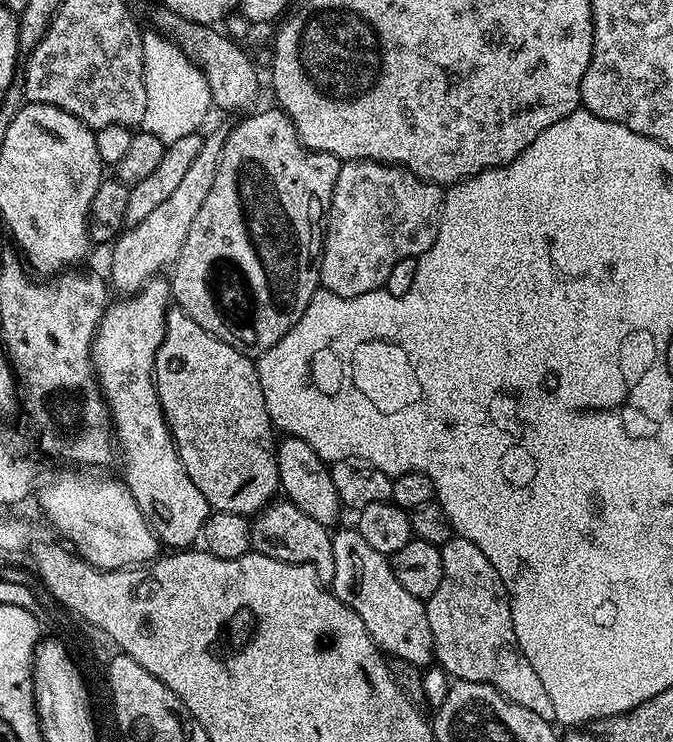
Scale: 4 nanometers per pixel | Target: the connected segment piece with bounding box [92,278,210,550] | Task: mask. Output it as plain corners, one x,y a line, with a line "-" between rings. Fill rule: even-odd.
153,278
140,291
120,298
120,301
109,303
108,311
100,319
96,328
96,337
92,339
92,368
96,372
96,381
108,402
108,412
112,416
112,426
118,448
124,451
124,472
122,479
128,485
134,502
138,502
138,510
148,520
161,545
172,550
188,550
192,544
201,539
204,524
210,515
206,498
202,498
202,490
190,482
190,474
182,466
176,444
172,441
172,432
164,417
158,398
154,373
156,371
156,355
162,346
164,323
170,307
170,284
167,279

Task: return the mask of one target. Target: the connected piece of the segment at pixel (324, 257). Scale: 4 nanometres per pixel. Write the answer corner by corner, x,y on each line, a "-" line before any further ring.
376,160
343,161
338,170
338,178
334,182
332,202
328,205
326,213
326,235
324,237
324,247
320,253
320,283
323,291
333,292
342,298
354,298
358,294
381,291
387,285
390,278
390,270
394,270
394,266
398,266
398,262
402,262
402,258
410,258
411,256
419,258
423,256
426,250
430,250
430,246
438,234
440,215
444,209
444,193
445,189
441,185
432,184
429,180
424,180
408,171
407,168
401,168
394,164
380,164

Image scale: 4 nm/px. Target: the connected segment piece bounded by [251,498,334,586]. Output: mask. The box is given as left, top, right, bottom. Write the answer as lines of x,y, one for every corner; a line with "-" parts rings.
276,498
267,508
260,509
251,521
251,526
251,551
278,558
282,562
311,564
320,575
320,583
331,585
334,578
334,550
332,532
325,525
314,522
310,514
302,514
302,510
298,510
298,506
294,506
286,498

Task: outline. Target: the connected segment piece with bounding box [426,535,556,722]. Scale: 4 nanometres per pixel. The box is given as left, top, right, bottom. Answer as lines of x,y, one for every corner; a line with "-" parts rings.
457,535
443,544
440,553
442,582
438,582
438,590
426,601
430,634
436,647
435,663
449,677
494,686
510,702
526,706
526,710
538,714
538,718
555,721
546,686
542,686
542,678
538,678
516,641
508,591
490,558
486,558
474,542

